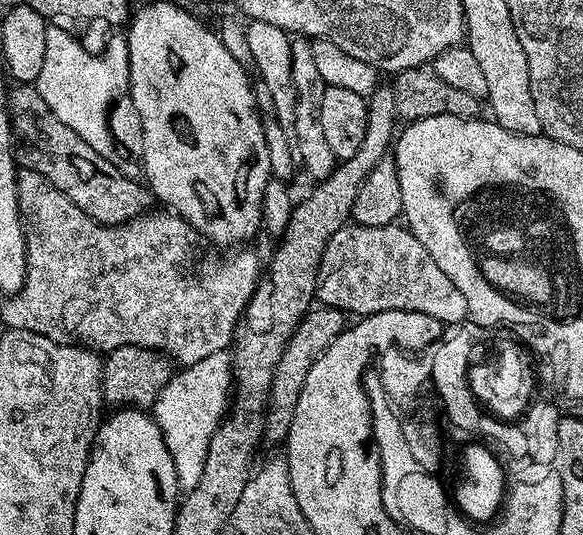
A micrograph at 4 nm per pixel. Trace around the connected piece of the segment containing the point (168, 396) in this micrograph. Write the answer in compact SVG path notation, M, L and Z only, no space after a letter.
M228 351L210 353L210 357L202 357L202 361L177 370L150 408L158 429L162 429L170 457L174 457L174 469L185 492L192 491L198 485L198 477L202 477L210 439L224 420L233 387L231 354Z

